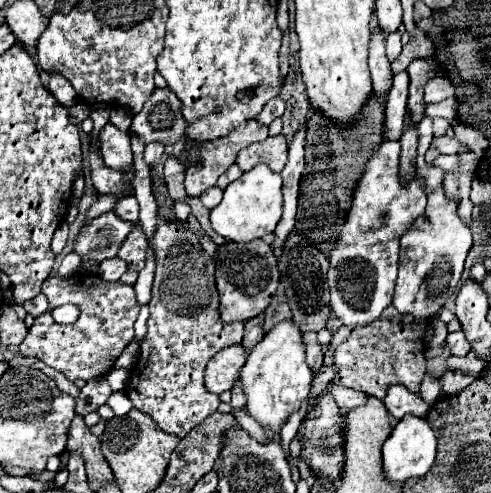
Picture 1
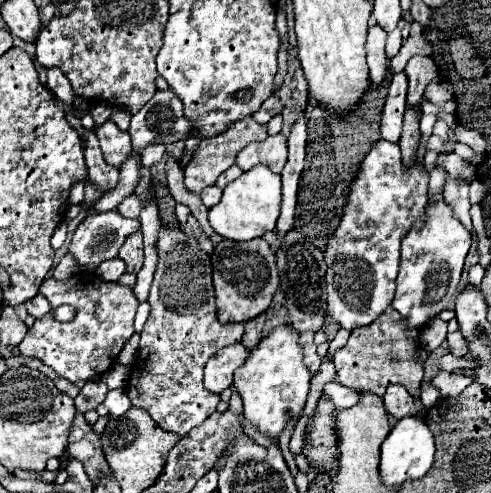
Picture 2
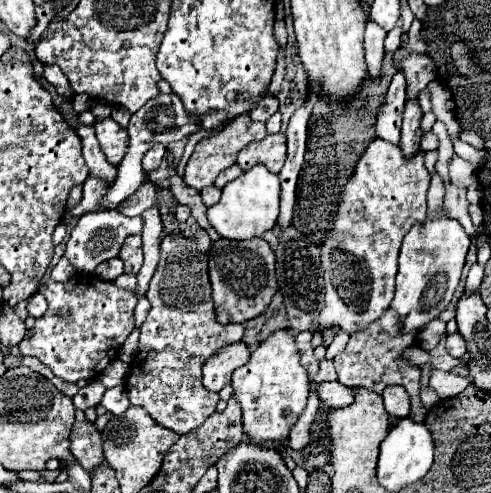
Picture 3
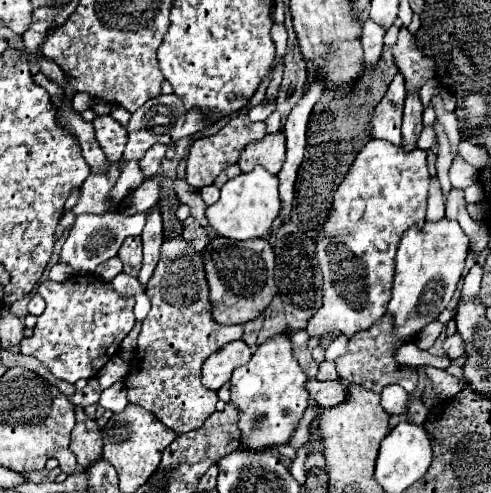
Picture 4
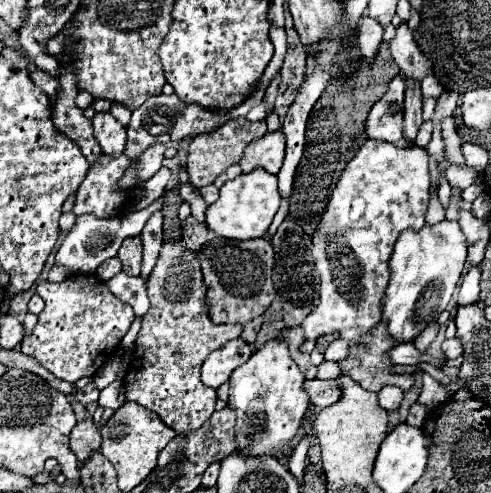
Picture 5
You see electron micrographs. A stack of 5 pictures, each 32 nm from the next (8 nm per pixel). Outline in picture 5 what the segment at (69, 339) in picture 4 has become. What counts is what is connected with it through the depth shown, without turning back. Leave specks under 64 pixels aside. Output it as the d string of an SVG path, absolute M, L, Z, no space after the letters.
M90 274L90 278L70 276L60 284L40 282L36 292L46 306L32 334L22 340L22 352L36 358L56 378L72 384L82 376L96 374L104 366L134 320L132 306L120 302L96 274Z

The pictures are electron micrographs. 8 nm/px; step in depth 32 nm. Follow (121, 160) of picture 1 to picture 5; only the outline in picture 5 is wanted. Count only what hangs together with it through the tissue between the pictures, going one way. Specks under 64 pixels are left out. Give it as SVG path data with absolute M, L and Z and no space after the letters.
M100 112L92 118L94 136L106 154L120 154L126 144L126 128L110 114Z

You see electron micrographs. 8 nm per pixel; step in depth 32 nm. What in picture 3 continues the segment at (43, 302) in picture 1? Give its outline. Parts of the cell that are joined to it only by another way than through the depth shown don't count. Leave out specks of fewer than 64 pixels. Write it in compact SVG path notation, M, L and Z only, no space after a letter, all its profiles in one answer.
M36 292L36 294L30 298L30 302L28 302L28 314L34 316L34 318L38 318L38 316L42 316L42 312L46 312L46 300L44 300L42 294Z

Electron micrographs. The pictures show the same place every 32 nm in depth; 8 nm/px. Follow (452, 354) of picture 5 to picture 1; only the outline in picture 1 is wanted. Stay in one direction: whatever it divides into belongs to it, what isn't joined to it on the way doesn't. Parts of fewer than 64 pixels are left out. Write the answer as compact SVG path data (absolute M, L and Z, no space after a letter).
M462 330L448 334L446 344L448 344L448 348L450 348L450 352L452 352L454 356L466 356L466 354L470 352L470 342L466 340L466 336L464 336Z

